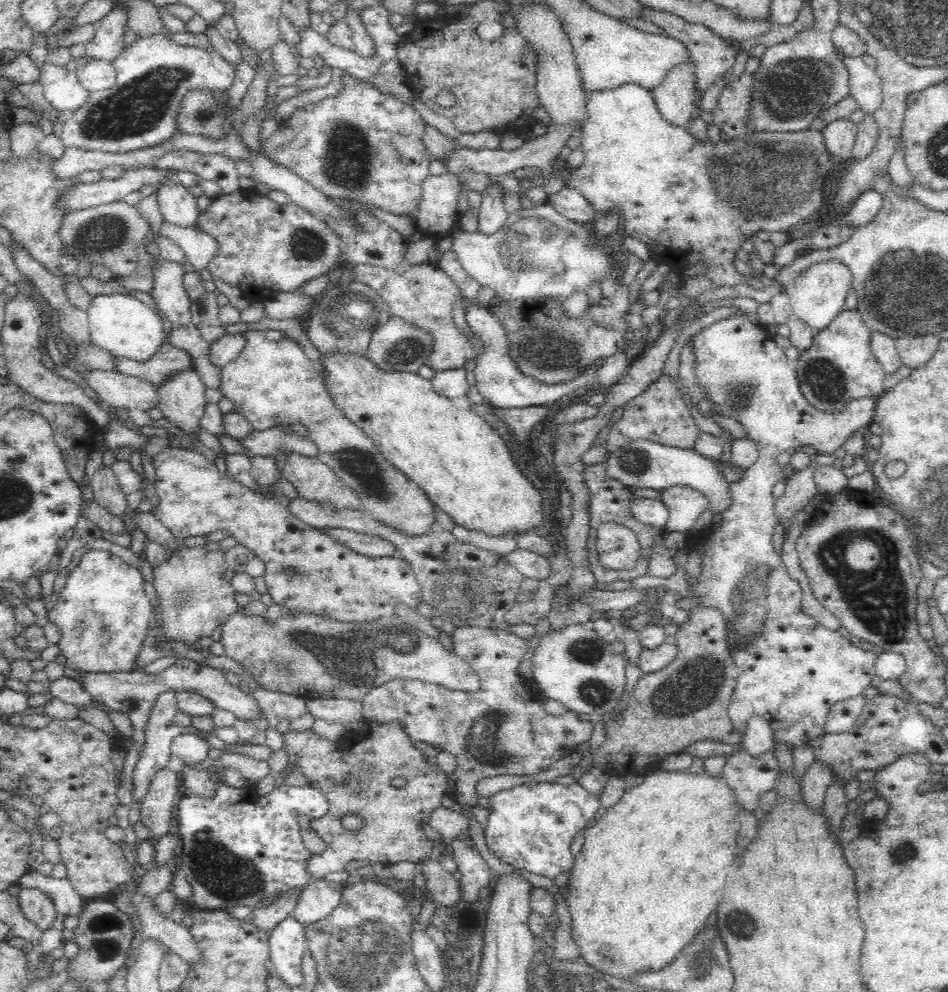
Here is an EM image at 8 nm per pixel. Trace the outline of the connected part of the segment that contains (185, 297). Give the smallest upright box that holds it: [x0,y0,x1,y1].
[150,258,191,326]

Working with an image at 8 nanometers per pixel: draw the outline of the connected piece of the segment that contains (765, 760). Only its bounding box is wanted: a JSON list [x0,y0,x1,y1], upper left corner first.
[722,748,779,812]

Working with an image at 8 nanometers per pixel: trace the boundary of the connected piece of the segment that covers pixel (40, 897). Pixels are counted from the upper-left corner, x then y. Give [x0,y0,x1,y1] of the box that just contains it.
[17,888,58,932]

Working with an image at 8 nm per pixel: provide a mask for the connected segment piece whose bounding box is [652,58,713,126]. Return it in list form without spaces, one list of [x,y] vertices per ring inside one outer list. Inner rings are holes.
[[[684,62],[680,66],[674,66],[663,82],[652,89],[654,101],[662,118],[674,126],[686,126],[693,114],[709,124],[713,124],[711,112],[705,112],[699,105],[700,93],[696,91],[695,62]]]

